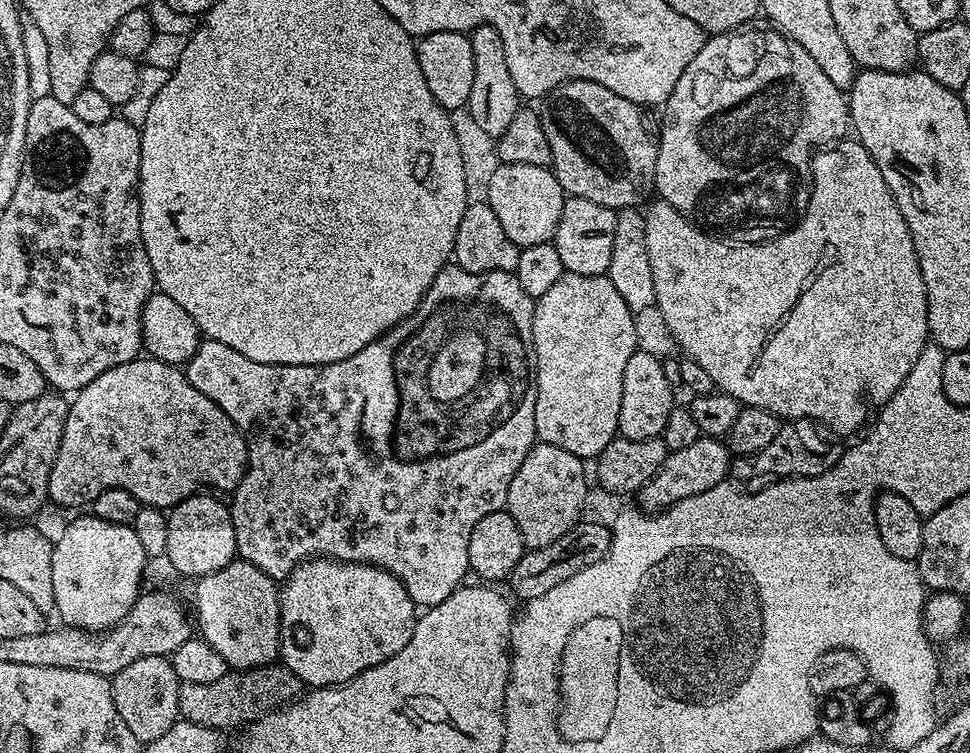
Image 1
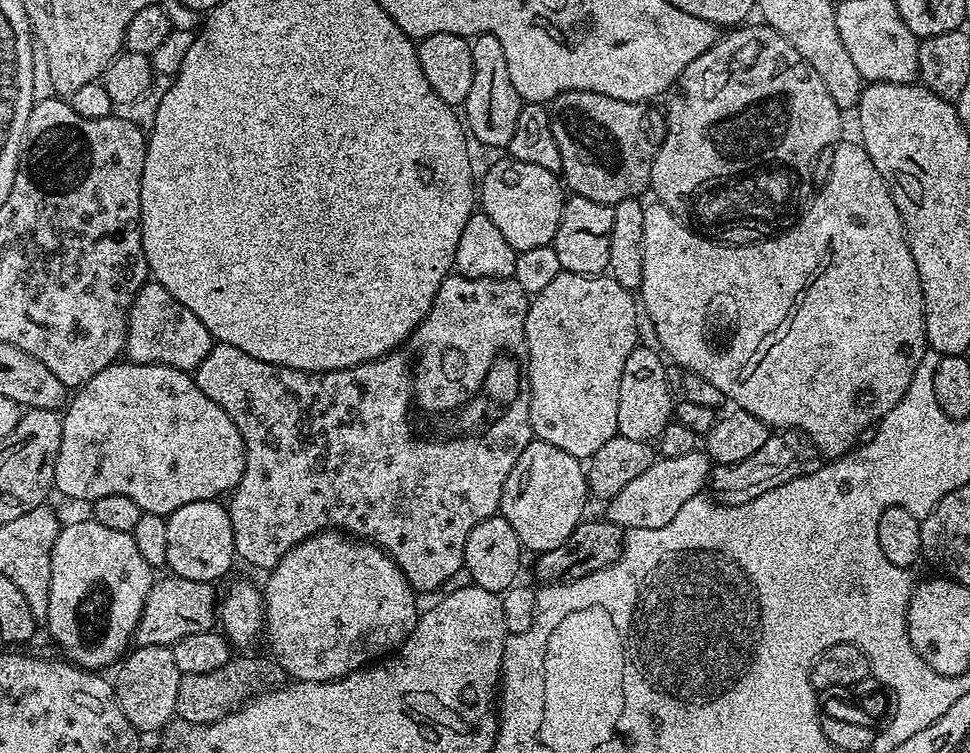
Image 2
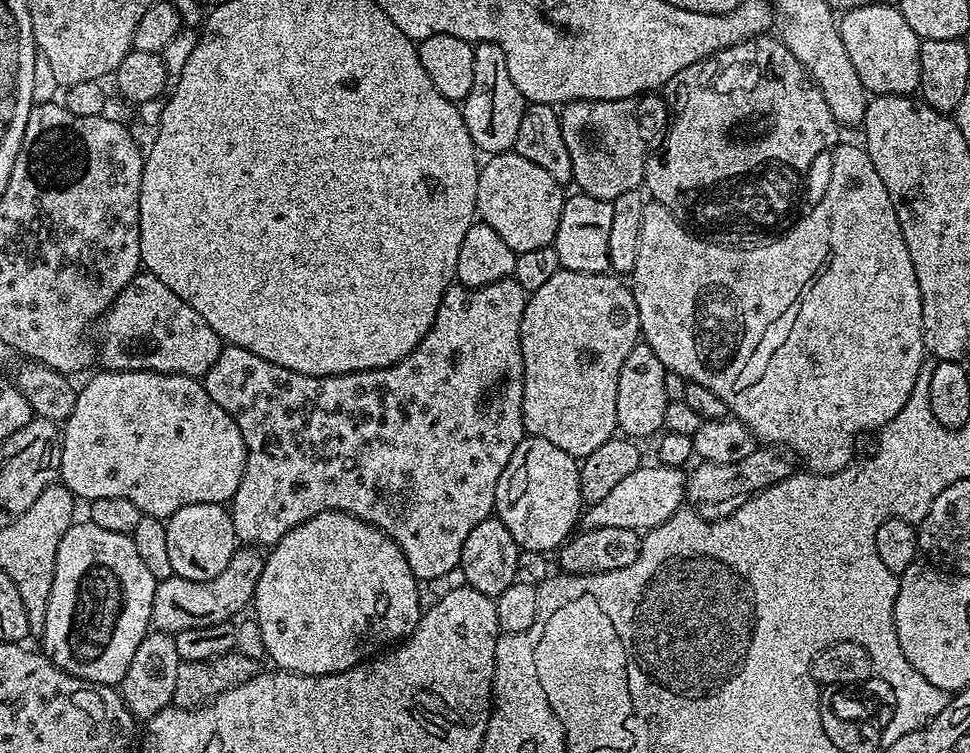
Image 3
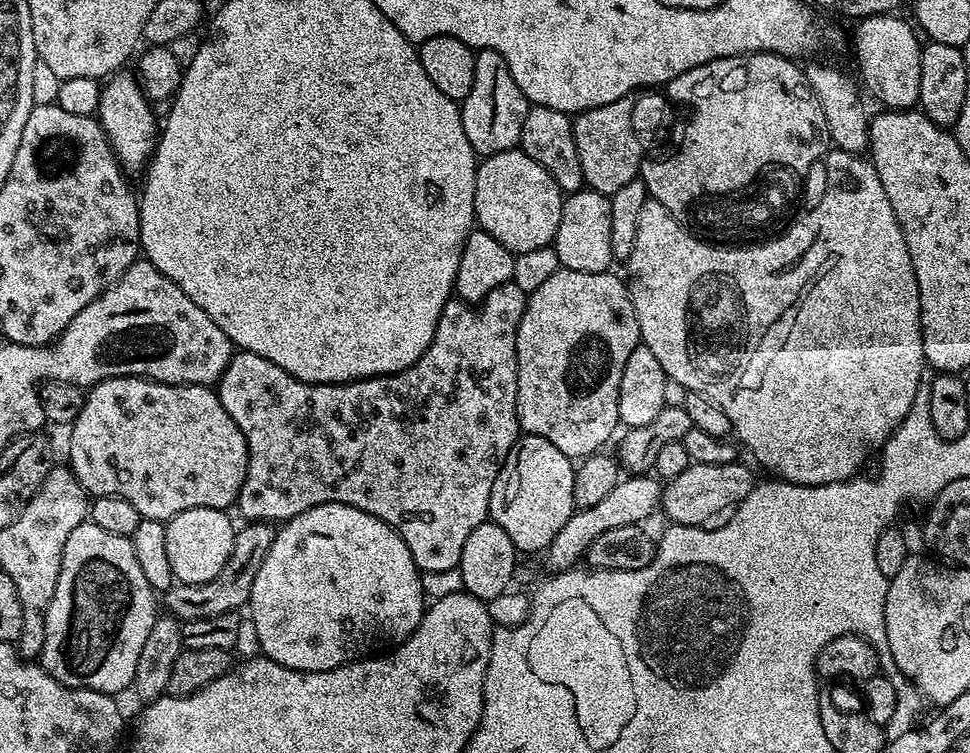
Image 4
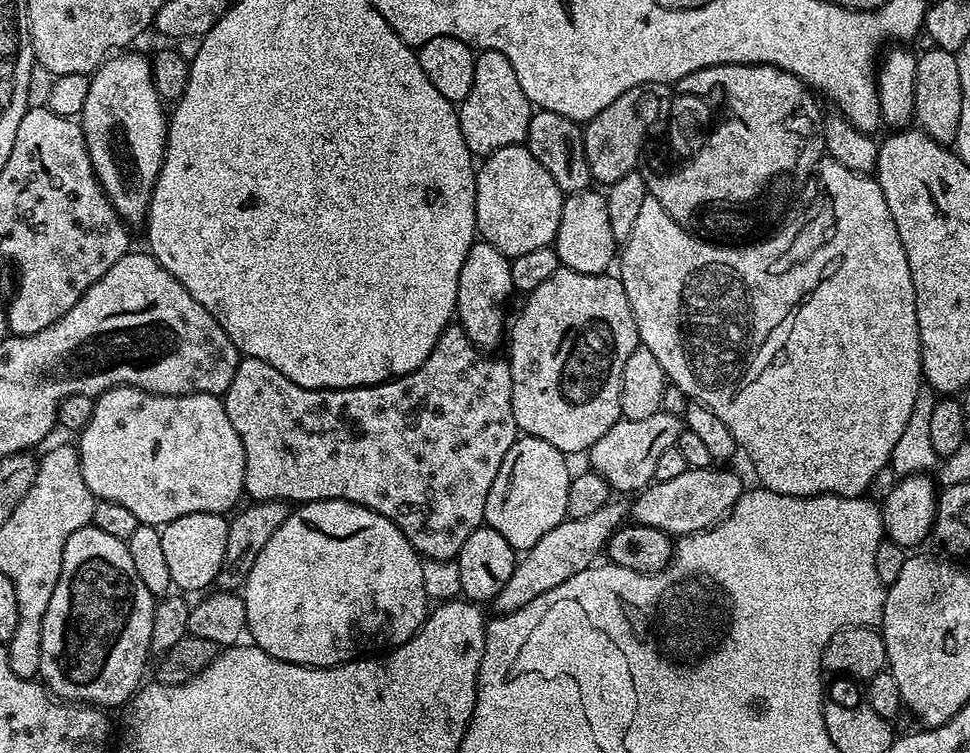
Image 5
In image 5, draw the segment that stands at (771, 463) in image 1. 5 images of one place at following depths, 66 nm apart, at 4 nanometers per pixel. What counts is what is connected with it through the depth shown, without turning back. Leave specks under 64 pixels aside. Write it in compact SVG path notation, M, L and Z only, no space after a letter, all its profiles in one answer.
M719 467L688 468L678 478L656 480L643 489L631 501L630 516L642 526L657 528L673 538L692 536L719 524L746 491L743 484L732 472L719 472Z

